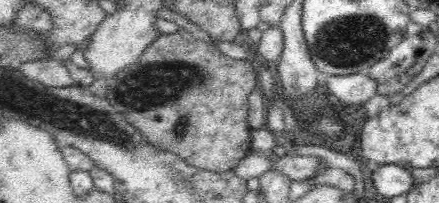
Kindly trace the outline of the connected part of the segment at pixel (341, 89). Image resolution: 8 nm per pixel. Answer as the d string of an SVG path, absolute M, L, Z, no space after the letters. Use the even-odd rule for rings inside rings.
M367 74L331 75L326 79L328 93L345 105L363 104L376 95L375 87L375 81L372 81Z

